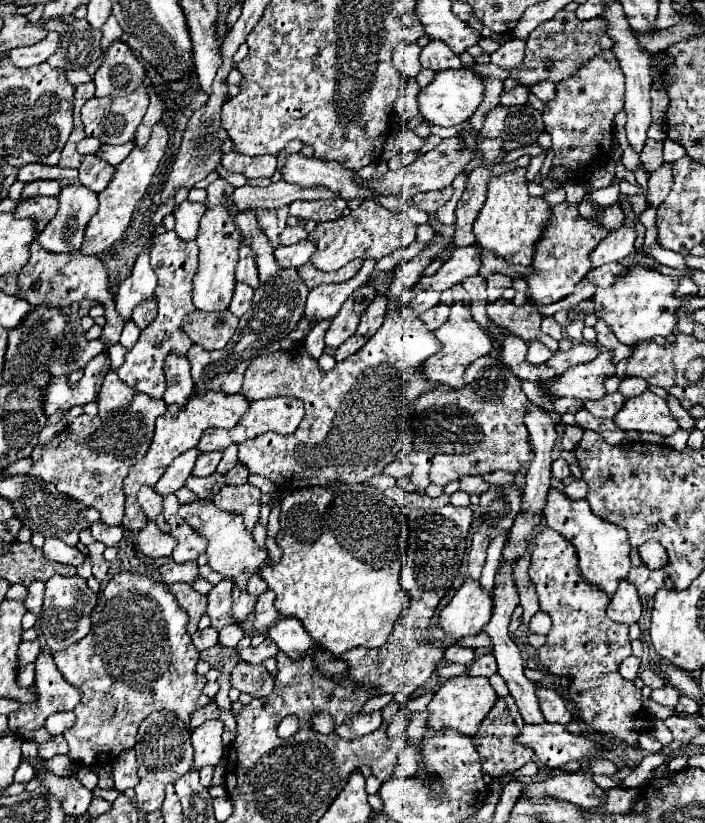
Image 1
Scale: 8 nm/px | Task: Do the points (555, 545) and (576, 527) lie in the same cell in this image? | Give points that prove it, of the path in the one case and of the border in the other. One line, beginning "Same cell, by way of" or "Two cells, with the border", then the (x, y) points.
Two cells, with the border (547, 526), (559, 532), (566, 540), (573, 544), (578, 553), (579, 569), (582, 576), (591, 585), (604, 589), (606, 594), (611, 597)

